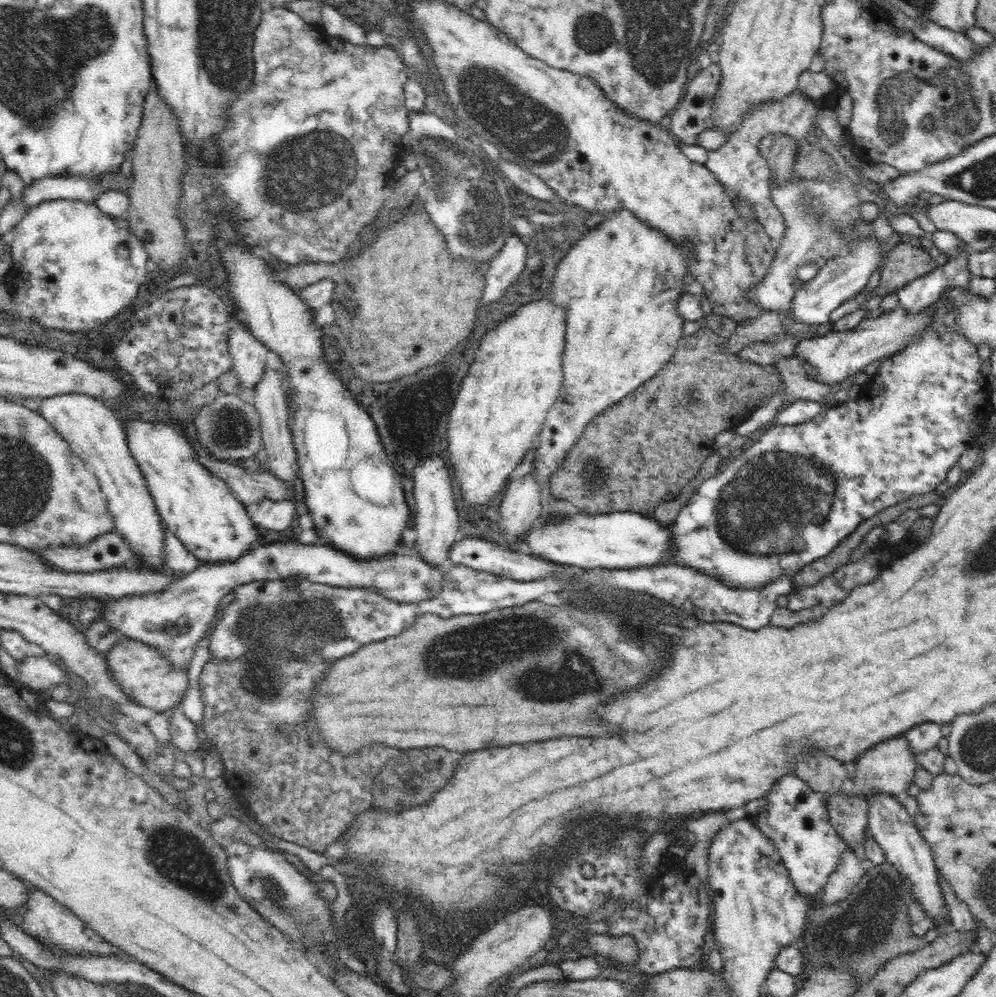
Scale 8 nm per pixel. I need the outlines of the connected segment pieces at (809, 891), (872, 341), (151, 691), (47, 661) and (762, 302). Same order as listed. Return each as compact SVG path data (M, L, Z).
M784 774L762 798L750 800L746 810L745 819L776 845L796 891L805 897L822 895L849 845L830 823L821 793L795 775Z
M898 308L897 311L888 313L887 315L880 315L873 319L863 319L858 326L843 333L830 333L825 337L814 338L814 340L802 340L800 346L795 350L801 358L803 358L804 374L808 379L812 379L822 385L831 387L832 385L844 382L846 378L854 378L856 372L869 366L875 360L882 357L890 357L894 352L902 350L906 347L908 342L927 324L926 316L928 311L924 311L916 316L906 317L904 310Z
M122 637L107 657L112 672L125 692L131 694L142 706L153 708L158 713L176 709L191 689L188 664L176 666L157 646L137 638Z
M31 653L29 659L26 659L22 666L18 666L18 669L18 680L34 692L51 689L60 682L66 684L64 681L66 673L48 654L44 657L36 657L34 653Z
M771 172L771 200L782 213L784 234L777 241L773 262L764 274L763 280L753 285L745 295L745 300L763 310L786 311L792 303L796 291L798 270L808 264L824 265L836 257L854 252L861 242L872 239L874 220L850 220L841 228L839 218L831 216L820 199L809 189L806 181L794 176L780 184Z

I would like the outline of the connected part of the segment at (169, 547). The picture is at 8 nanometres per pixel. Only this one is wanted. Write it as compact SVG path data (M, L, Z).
M161 521L160 526L162 527L162 564L166 564L176 575L183 577L190 570L194 570L200 561L190 553L174 532L169 530L166 523Z

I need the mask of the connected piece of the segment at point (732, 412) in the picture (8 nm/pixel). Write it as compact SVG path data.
M704 328L698 334L684 336L665 367L662 367L656 375L642 382L638 388L635 388L630 394L624 396L618 403L607 407L602 414L592 418L586 424L584 432L578 436L576 442L572 444L572 448L564 454L564 458L560 460L560 464L556 466L556 470L550 474L550 478L548 478L549 494L556 501L568 500L578 510L588 512L588 514L610 514L610 512L626 512L626 510L632 510L632 512L640 512L646 518L654 518L654 510L660 504L676 498L680 494L681 488L685 484L688 484L694 478L695 474L699 472L700 468L702 468L702 463L706 460L706 457L714 452L714 437L716 434L720 434L724 430L734 431L736 427L748 417L752 416L754 412L758 412L758 408L763 407L762 400L766 400L766 396L771 398L778 386L782 383L782 380L783 378L777 368L775 368L774 363L758 364L753 361L751 356L732 354L728 351L725 339L714 334L714 332L710 332L708 328Z

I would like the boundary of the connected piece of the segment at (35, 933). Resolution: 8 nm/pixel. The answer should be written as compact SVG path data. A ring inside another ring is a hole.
M32 887L24 896L24 902L18 908L3 908L2 918L4 921L16 925L22 932L38 939L40 942L54 946L56 950L71 955L86 955L96 957L118 957L118 959L131 959L137 961L134 956L126 954L119 946L112 944L103 936L100 936L87 922L84 922L76 913L66 911L57 900L48 895L46 891Z

